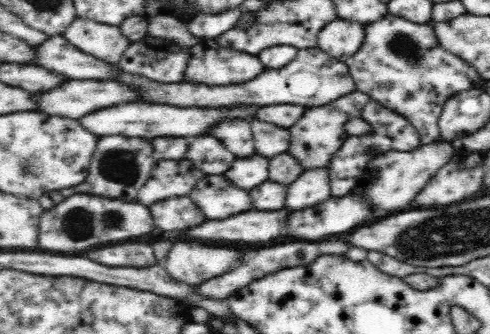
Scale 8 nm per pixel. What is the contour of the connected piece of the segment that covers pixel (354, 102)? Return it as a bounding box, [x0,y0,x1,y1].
[290,90,371,170]

